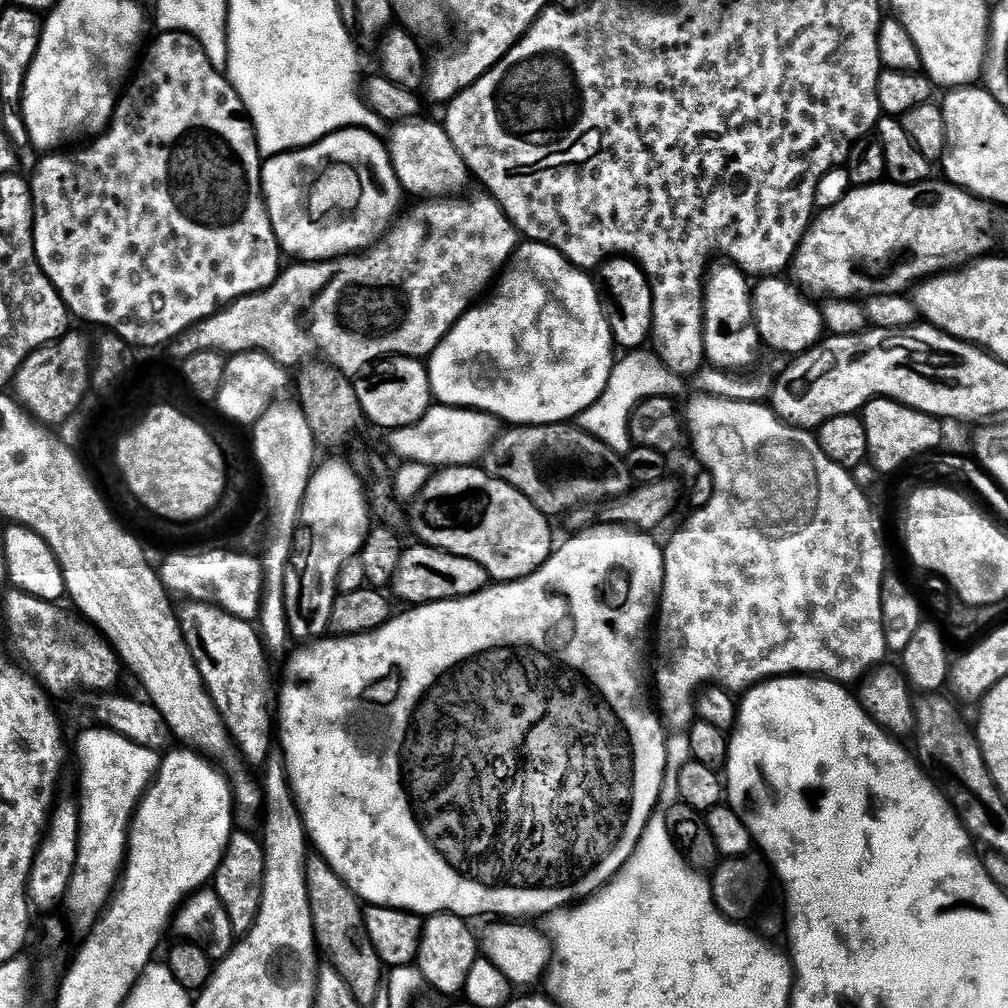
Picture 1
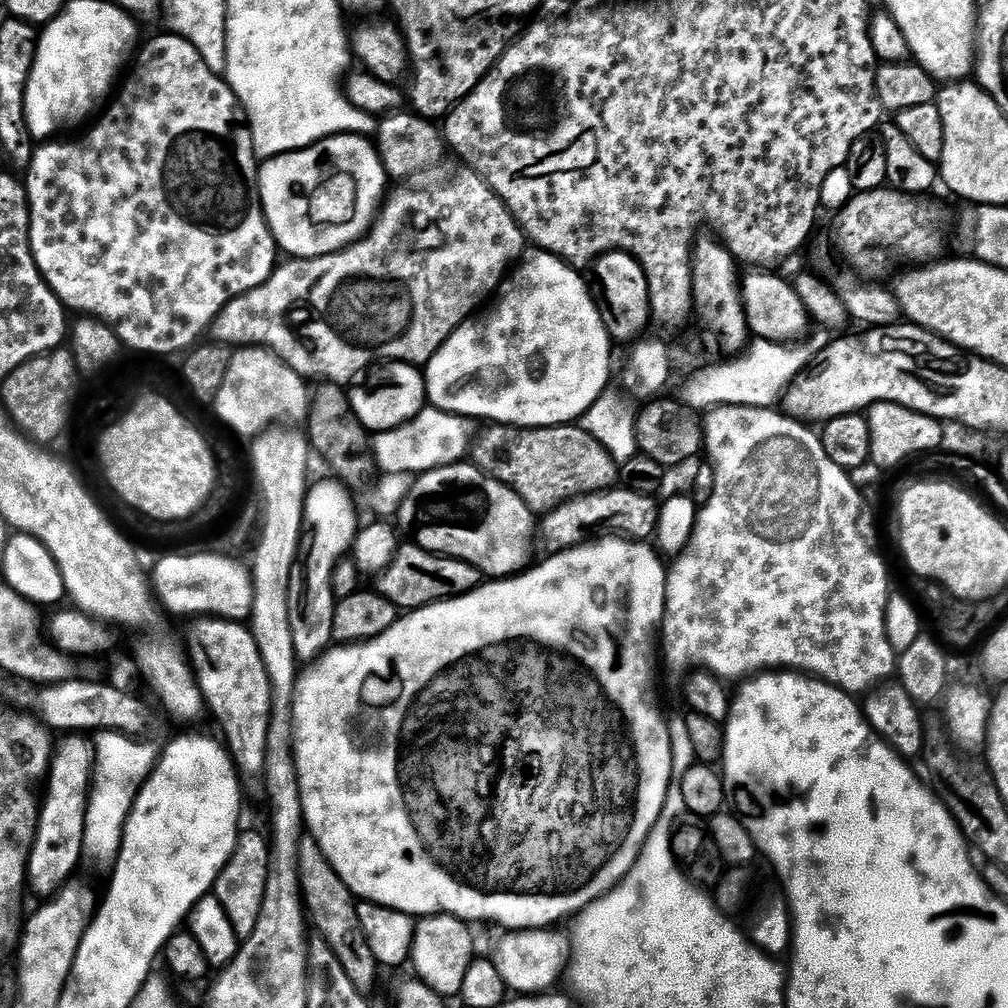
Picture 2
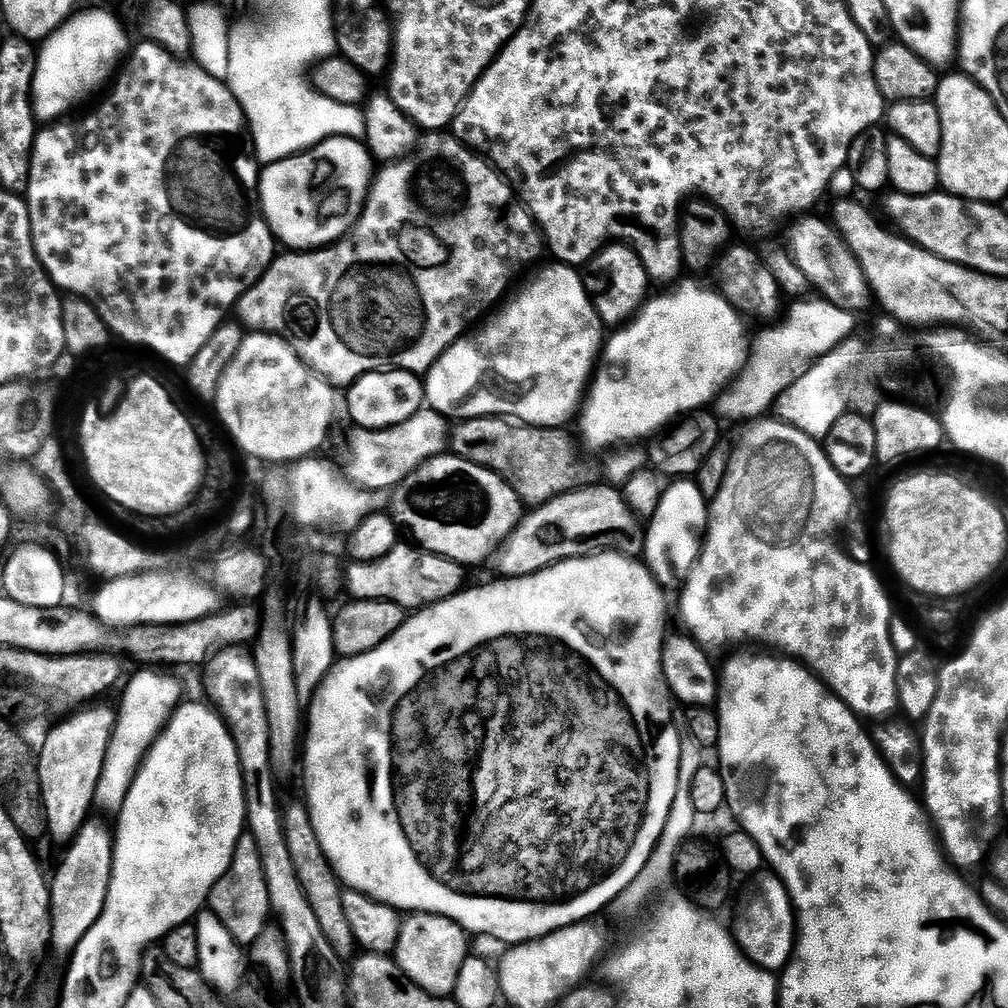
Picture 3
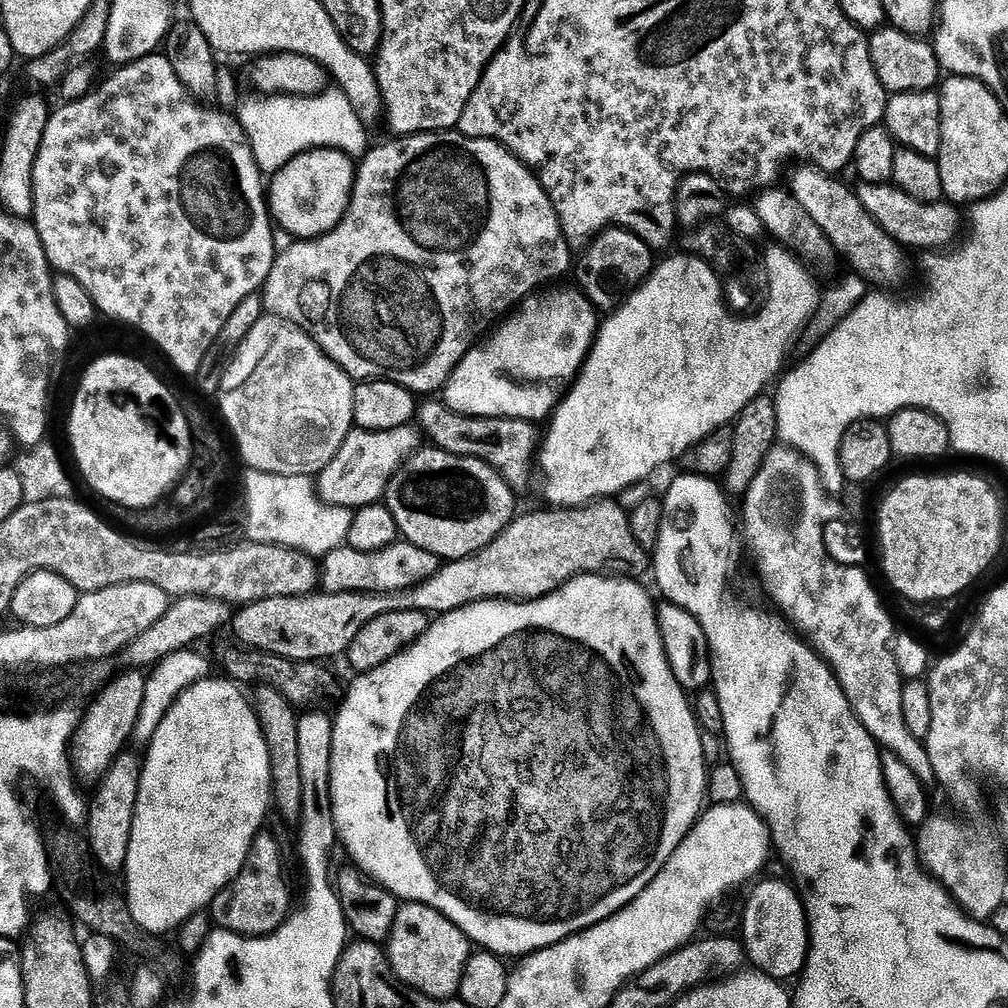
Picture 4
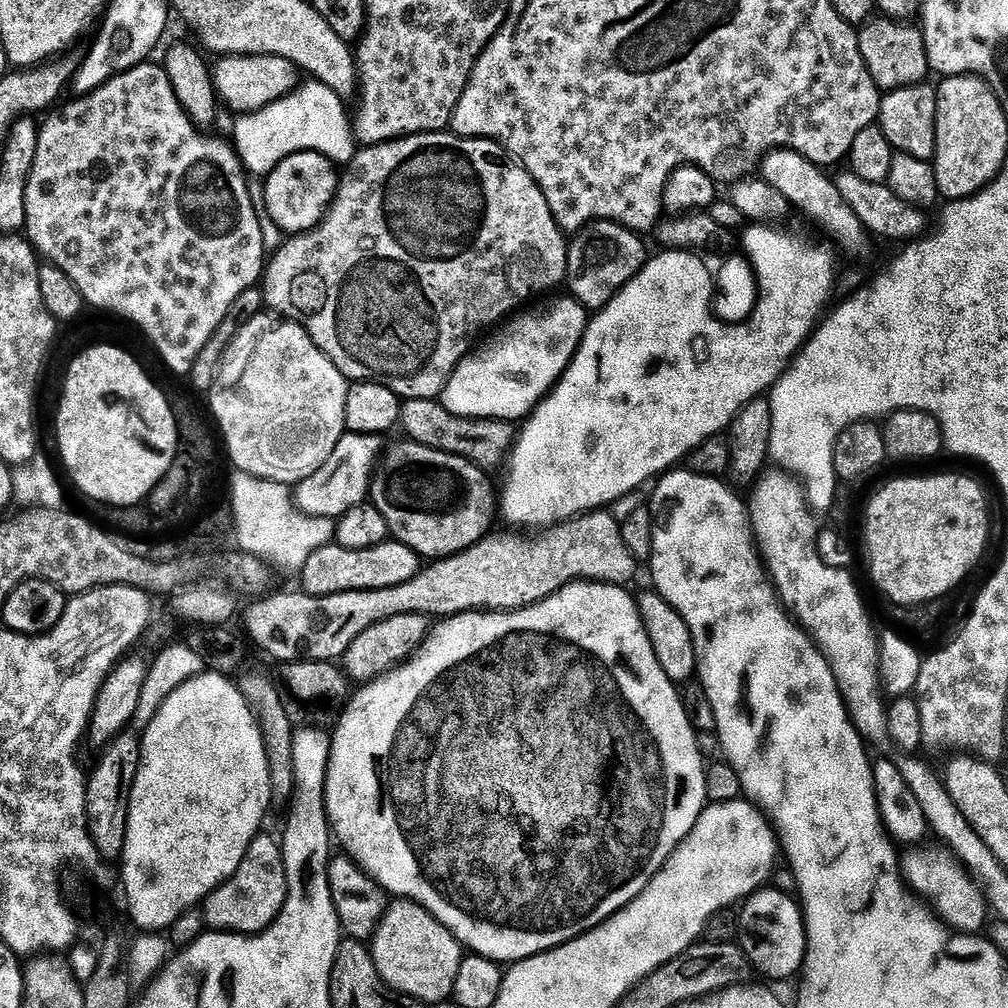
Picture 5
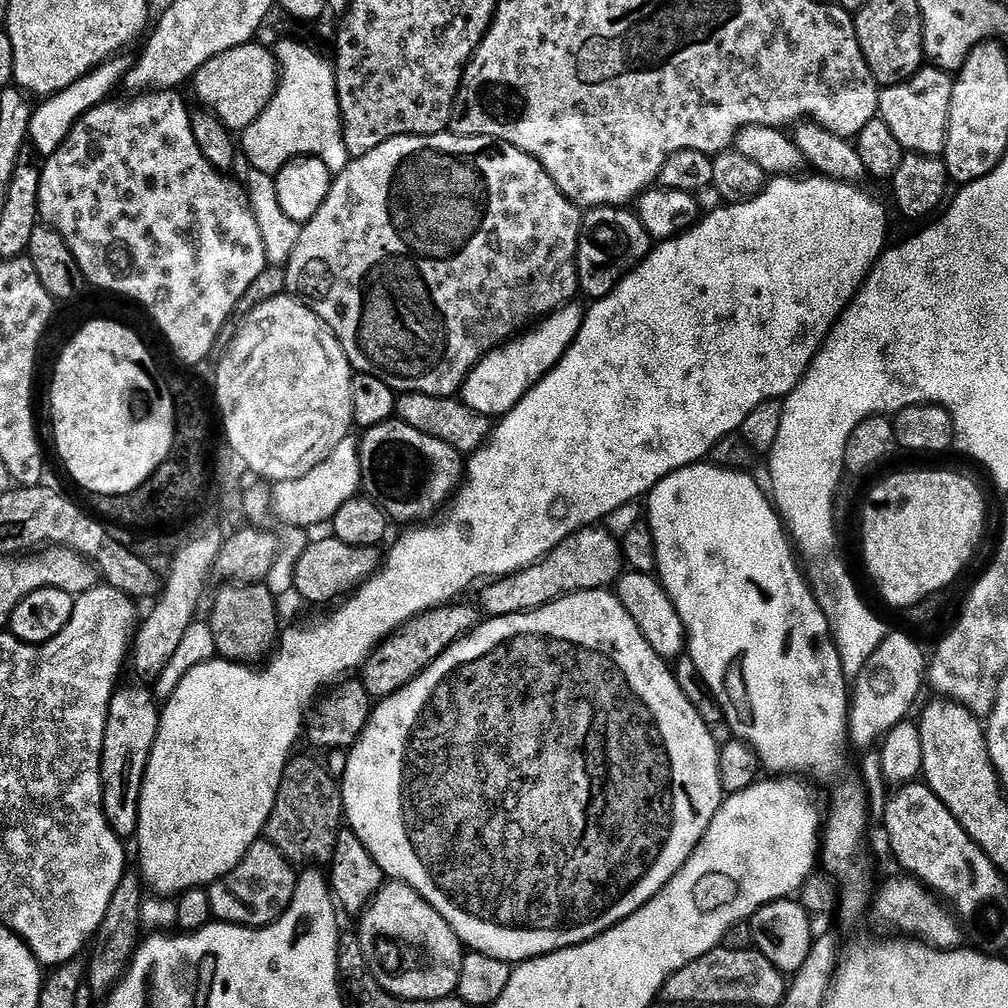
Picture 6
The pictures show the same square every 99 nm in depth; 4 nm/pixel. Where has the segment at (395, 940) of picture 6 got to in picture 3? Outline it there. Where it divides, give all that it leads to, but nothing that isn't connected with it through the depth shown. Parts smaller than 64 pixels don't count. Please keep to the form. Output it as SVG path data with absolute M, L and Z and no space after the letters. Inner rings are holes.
M414 912L403 917L394 959L422 990L431 996L451 997L458 986L458 974L467 962L469 933L455 920L432 912Z

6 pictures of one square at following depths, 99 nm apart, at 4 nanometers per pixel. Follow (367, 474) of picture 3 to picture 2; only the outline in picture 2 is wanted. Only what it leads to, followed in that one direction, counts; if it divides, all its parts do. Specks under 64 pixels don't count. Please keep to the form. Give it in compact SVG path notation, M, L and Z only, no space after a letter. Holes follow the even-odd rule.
M425 406L410 422L389 432L377 432L371 437L370 452L374 457L375 467L384 474L402 475L408 472L429 472L447 464L461 463L470 452L468 424L465 417Z

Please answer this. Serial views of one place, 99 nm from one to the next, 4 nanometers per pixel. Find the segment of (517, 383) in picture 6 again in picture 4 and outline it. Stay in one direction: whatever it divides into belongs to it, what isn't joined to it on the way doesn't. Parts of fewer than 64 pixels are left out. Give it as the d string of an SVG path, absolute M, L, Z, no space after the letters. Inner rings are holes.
M575 287L555 288L537 290L527 296L503 317L502 323L491 335L484 338L489 340L481 339L469 348L449 373L442 388L442 400L447 407L464 416L509 416L533 422L547 421L555 413L562 397L580 375L598 331L598 312L587 296Z

